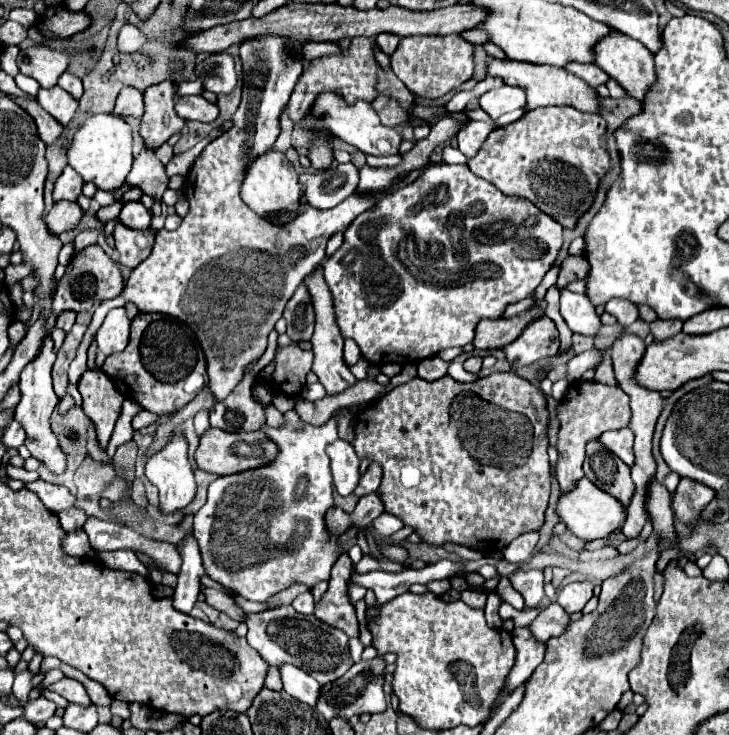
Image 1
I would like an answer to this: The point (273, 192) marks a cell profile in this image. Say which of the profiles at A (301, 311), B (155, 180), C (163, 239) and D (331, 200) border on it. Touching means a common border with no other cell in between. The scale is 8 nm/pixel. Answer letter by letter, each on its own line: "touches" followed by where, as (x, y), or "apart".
A: apart
B: apart
C: touches (250, 207)
D: touches (300, 186)

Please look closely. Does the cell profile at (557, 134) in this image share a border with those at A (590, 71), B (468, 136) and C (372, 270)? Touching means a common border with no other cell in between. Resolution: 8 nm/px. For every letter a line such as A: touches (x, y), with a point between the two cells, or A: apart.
A: apart
B: touches (481, 145)
C: touches (514, 195)

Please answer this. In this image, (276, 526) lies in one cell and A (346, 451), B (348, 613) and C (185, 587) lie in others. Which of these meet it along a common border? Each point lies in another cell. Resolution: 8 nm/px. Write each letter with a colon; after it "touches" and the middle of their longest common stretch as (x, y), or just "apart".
A: touches (329, 463)
B: touches (333, 565)
C: touches (199, 552)

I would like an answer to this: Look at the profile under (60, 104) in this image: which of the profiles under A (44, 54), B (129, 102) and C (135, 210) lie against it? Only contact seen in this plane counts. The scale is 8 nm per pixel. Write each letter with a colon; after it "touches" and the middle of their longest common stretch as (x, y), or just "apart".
A: touches (49, 87)
B: apart
C: apart

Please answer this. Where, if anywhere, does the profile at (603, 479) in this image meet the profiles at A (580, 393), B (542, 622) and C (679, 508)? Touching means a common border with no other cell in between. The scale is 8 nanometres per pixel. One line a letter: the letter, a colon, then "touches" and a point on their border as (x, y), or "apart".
A: touches (585, 454)
B: apart
C: apart

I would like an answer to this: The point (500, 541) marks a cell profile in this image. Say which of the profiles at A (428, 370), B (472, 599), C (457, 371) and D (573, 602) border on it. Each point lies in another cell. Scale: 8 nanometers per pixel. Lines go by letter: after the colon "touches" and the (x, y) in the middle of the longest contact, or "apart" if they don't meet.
A: touches (428, 380)
B: apart
C: touches (460, 381)
D: apart

